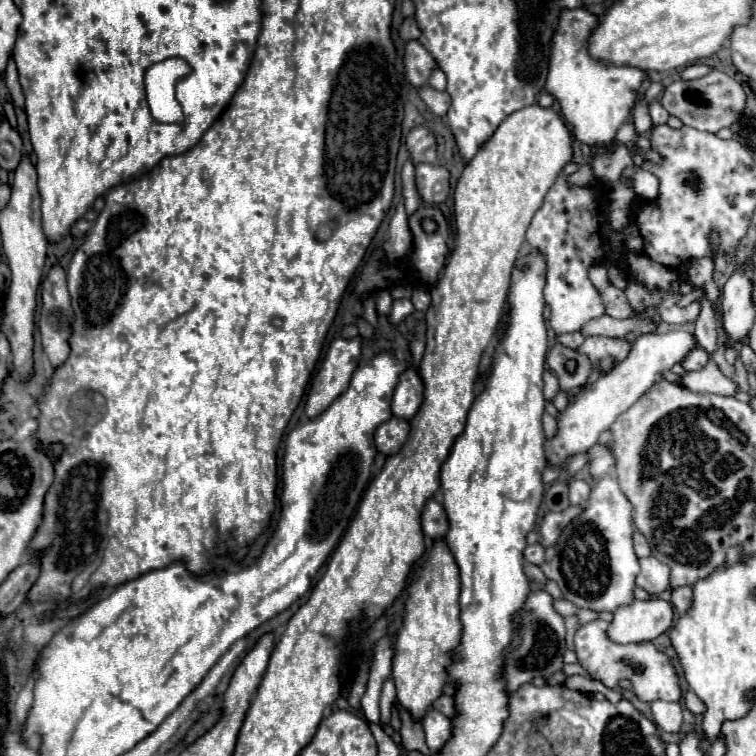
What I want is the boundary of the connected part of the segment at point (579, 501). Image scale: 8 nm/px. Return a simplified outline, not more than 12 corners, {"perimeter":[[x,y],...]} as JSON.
{"perimeter":[[569,482],[569,502],[585,506],[591,486],[587,482]]}

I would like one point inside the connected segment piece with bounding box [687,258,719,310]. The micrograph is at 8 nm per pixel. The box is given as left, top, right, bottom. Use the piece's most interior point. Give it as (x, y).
(701, 269)

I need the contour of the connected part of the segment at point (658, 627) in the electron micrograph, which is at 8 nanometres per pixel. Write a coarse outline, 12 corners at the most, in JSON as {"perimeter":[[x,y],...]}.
{"perimeter":[[635,600],[613,612],[615,644],[655,640],[673,620],[665,600]]}

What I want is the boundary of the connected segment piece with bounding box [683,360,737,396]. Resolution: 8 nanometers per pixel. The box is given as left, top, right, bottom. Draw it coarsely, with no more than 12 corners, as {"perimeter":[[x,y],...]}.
{"perimeter":[[713,360],[699,372],[685,372],[691,392],[733,396],[737,386],[715,368]]}

